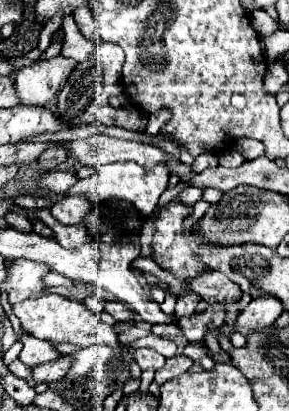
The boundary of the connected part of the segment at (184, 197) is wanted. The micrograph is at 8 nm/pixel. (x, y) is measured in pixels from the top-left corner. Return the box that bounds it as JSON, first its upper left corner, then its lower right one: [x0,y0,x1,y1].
[176,187,202,205]

